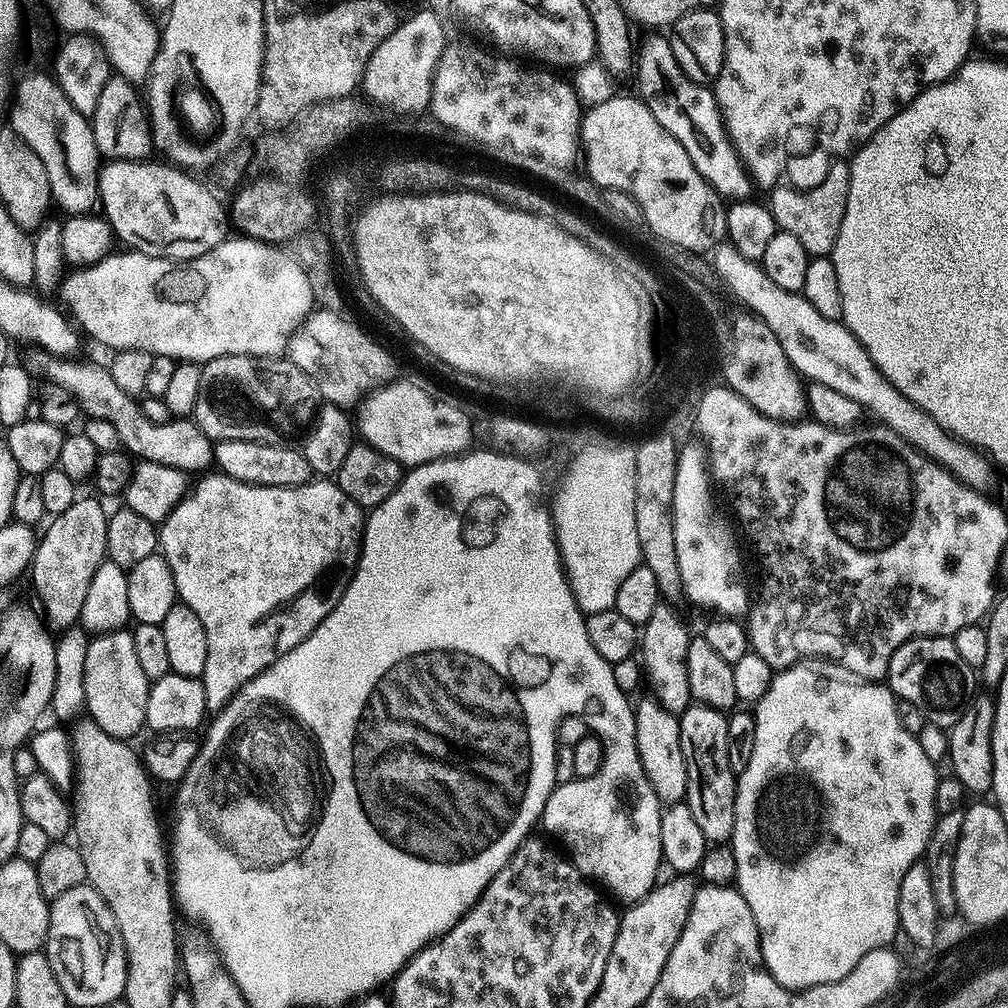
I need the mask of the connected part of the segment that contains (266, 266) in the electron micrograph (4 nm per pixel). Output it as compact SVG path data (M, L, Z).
M227 238L220 244L214 246L208 253L192 260L170 260L162 257L148 256L146 253L135 250L124 250L121 256L109 254L105 260L99 260L89 268L78 268L69 271L65 275L63 284L60 285L59 295L64 295L68 303L67 311L74 317L75 323L81 329L85 328L94 339L100 344L105 344L111 350L146 350L153 356L168 356L177 362L207 362L219 356L270 356L279 357L288 347L292 335L300 329L300 325L312 315L314 311L313 292L310 278L305 265L302 266L292 256L283 252L284 248L275 243L264 243L260 240L249 238L238 238L233 240Z

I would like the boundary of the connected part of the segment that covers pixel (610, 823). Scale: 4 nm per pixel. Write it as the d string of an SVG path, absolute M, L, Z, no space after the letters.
M580 708L580 716L602 742L604 761L594 775L553 788L544 807L542 828L544 824L550 835L564 843L563 851L585 878L631 906L658 883L656 875L662 869L662 805L646 778L646 770L642 770L636 736L624 740L612 724L612 712L604 712L604 708Z

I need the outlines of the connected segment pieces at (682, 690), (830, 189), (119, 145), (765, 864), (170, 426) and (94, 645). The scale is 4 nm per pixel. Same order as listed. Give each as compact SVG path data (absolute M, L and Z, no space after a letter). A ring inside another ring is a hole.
M662 602L654 606L654 614L642 626L642 635L638 640L639 655L644 655L644 668L648 671L648 680L652 683L651 695L668 712L683 713L689 708L692 695L686 674L686 654L690 631L684 620L675 612L673 605Z
M837 159L828 165L826 178L812 188L795 186L777 186L771 189L767 197L768 208L774 214L774 222L779 231L794 234L802 246L806 246L809 257L828 256L836 244L838 230L842 230L842 218L846 214L846 198L850 194L850 174L852 169L849 161Z
M117 74L109 76L106 86L102 86L102 95L98 98L98 106L90 118L90 123L96 148L101 157L109 161L147 161L153 155L150 117L141 93L139 96L136 90L138 88L135 83Z
M793 666L777 671L772 677L770 690L754 705L754 715L756 717L754 754L750 754L748 763L744 765L736 782L736 809L734 810L734 828L730 839L730 846L734 850L734 862L738 862L735 887L742 894L742 898L746 898L746 906L750 906L750 914L754 914L754 922L760 931L760 949L762 950L764 967L767 968L768 973L770 973L783 988L793 990L803 990L805 988L829 984L830 982L838 982L842 978L846 978L846 974L850 974L850 970L854 970L854 966L858 966L858 962L862 962L862 958L866 954L870 954L870 950L887 948L893 943L891 940L894 939L895 936L898 936L900 926L900 919L898 918L898 890L902 886L902 878L906 878L906 870L910 870L910 866L917 864L921 857L923 857L924 851L928 848L928 843L930 842L932 828L938 819L935 806L935 788L937 784L935 766L930 758L922 752L922 746L919 745L917 737L909 734L906 730L906 726L902 726L900 715L896 709L898 703L897 697L893 696L892 689L888 687L887 683L852 682L856 684L847 684L844 680L823 680L812 668L815 667Z
M33 351L22 360L24 367L33 377L50 384L66 386L66 390L70 390L70 394L74 394L74 398L80 404L81 413L88 418L102 418L102 422L110 422L110 426L118 430L121 445L137 461L149 460L189 474L204 474L213 467L216 459L214 442L199 428L195 419L173 418L167 424L150 422L150 418L142 414L139 403L128 396L126 390L121 390L116 385L103 363L91 364L88 360L56 356L50 351Z
M131 631L101 632L88 641L84 675L84 708L87 715L106 734L128 742L146 724L146 702L150 681L142 674L138 654L134 651Z

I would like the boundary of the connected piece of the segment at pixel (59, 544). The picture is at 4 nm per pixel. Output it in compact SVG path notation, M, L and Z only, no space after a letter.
M77 498L70 510L62 510L62 514L47 521L48 529L45 530L44 536L42 532L39 537L30 577L32 576L32 584L44 603L43 615L53 629L63 630L79 621L82 602L86 602L86 590L90 590L90 578L94 578L94 570L98 570L98 566L108 554L108 518L109 513L104 512L98 501Z

